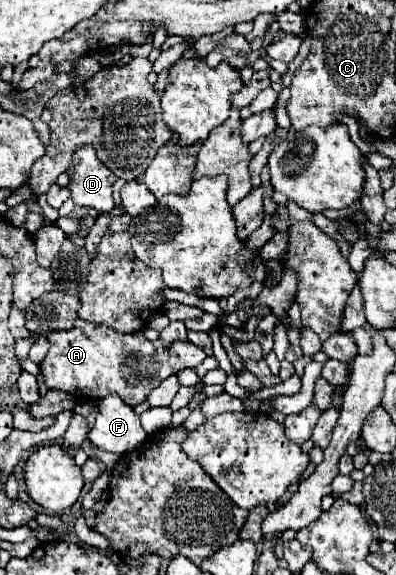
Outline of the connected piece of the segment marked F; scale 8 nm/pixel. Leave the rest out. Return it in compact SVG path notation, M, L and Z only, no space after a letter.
M109 394L99 402L99 414L89 440L105 452L127 454L143 444L147 432L141 426L139 414L127 406L119 394Z

